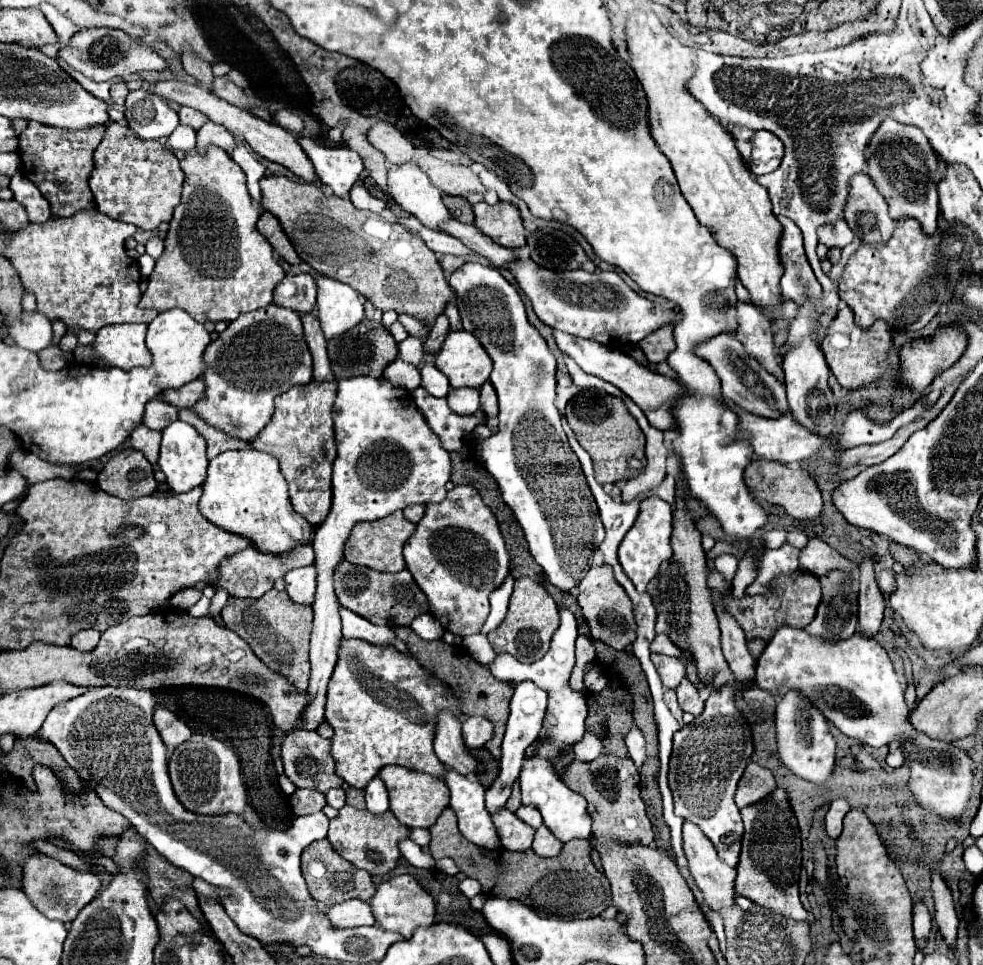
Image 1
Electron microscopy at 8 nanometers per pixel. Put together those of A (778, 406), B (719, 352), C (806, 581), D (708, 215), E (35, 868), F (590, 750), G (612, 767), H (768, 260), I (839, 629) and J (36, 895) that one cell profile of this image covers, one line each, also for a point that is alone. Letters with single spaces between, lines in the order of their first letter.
A B
C
D H
E J
F
G
I

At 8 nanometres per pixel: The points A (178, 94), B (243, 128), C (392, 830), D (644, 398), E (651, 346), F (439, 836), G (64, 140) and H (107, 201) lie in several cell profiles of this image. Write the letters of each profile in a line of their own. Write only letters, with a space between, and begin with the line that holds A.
A B
C
D
E
F
G
H

